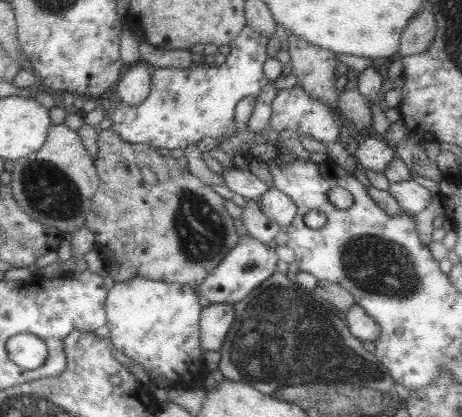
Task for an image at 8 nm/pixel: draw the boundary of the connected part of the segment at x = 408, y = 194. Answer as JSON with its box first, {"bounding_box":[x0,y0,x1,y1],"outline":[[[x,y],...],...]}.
{"bounding_box":[389,180,432,215],"outline":[[[405,180],[390,184],[389,193],[405,211],[415,215],[426,209],[431,202],[432,193],[414,180]]]}

